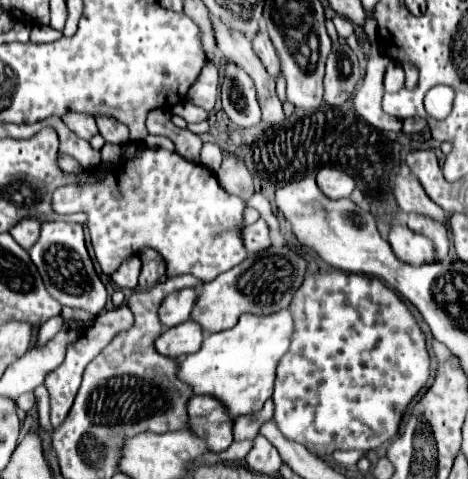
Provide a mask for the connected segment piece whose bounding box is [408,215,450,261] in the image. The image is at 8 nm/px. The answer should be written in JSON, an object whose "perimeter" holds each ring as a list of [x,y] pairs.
{"perimeter":[[[408,215],[408,227],[412,231],[432,239],[432,245],[436,247],[436,255],[440,255],[438,261],[446,259],[446,255],[450,251],[450,241],[448,241],[448,231],[440,223],[432,221],[428,217],[422,217],[422,215]]]}

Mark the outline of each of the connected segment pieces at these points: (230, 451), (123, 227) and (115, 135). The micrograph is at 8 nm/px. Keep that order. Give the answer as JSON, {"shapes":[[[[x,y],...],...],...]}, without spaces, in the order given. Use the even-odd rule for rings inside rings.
{"shapes":[[[[238,441],[238,443],[232,443],[226,451],[220,453],[220,459],[226,461],[226,463],[238,463],[246,457],[246,453],[250,451],[252,447],[252,441]]],[[[144,149],[136,159],[122,159],[122,161],[116,163],[116,165],[104,165],[104,163],[102,163],[98,171],[106,173],[106,177],[100,179],[100,181],[94,183],[94,185],[66,185],[66,187],[60,187],[60,189],[54,193],[54,197],[52,197],[52,207],[54,207],[56,213],[78,213],[78,211],[82,211],[82,213],[88,215],[86,225],[88,225],[88,231],[90,231],[90,237],[92,237],[92,247],[94,247],[96,259],[98,259],[98,263],[100,263],[100,267],[102,267],[102,271],[104,271],[106,275],[110,275],[126,257],[138,255],[144,247],[156,249],[156,251],[166,259],[166,277],[176,277],[176,275],[184,275],[184,273],[186,273],[186,275],[194,275],[194,277],[202,279],[202,283],[208,283],[208,281],[216,279],[220,273],[224,273],[224,271],[228,271],[228,269],[240,265],[240,263],[248,257],[248,251],[246,251],[246,247],[244,247],[244,243],[242,243],[244,201],[242,201],[242,199],[236,199],[236,197],[232,197],[232,195],[228,195],[228,193],[218,185],[214,173],[212,173],[208,167],[204,167],[204,165],[200,165],[200,163],[186,161],[184,157],[180,157],[180,155],[174,153],[174,151],[166,151],[166,149]]],[[[96,117],[96,123],[98,123],[100,135],[104,137],[106,143],[112,143],[112,145],[128,143],[128,127],[126,125],[118,123],[116,119],[106,119],[106,117]]]]}

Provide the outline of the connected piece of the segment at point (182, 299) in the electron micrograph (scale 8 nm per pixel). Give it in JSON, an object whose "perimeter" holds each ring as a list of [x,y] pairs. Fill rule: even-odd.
{"perimeter":[[[180,289],[168,295],[164,303],[160,303],[160,323],[164,323],[164,329],[188,321],[194,301],[196,289]]]}

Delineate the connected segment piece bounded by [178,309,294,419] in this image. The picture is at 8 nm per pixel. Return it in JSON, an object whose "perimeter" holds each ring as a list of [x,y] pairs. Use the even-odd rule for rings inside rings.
{"perimeter":[[[290,311],[272,315],[242,315],[240,321],[226,331],[204,337],[200,351],[178,361],[178,377],[192,387],[194,395],[210,395],[218,399],[228,411],[230,419],[238,419],[262,409],[264,401],[272,397],[274,371],[280,357],[288,351],[294,323]]]}

